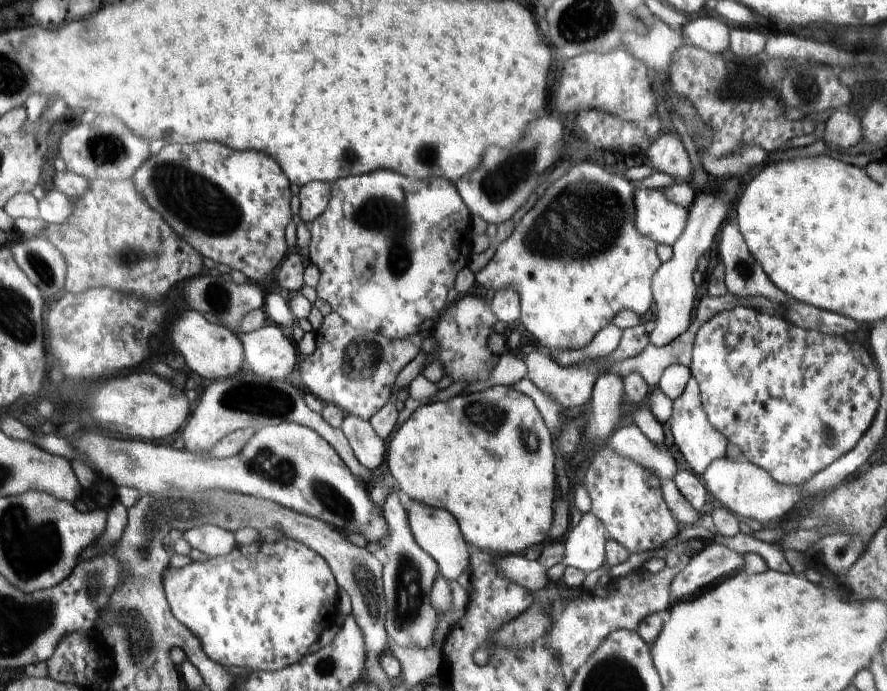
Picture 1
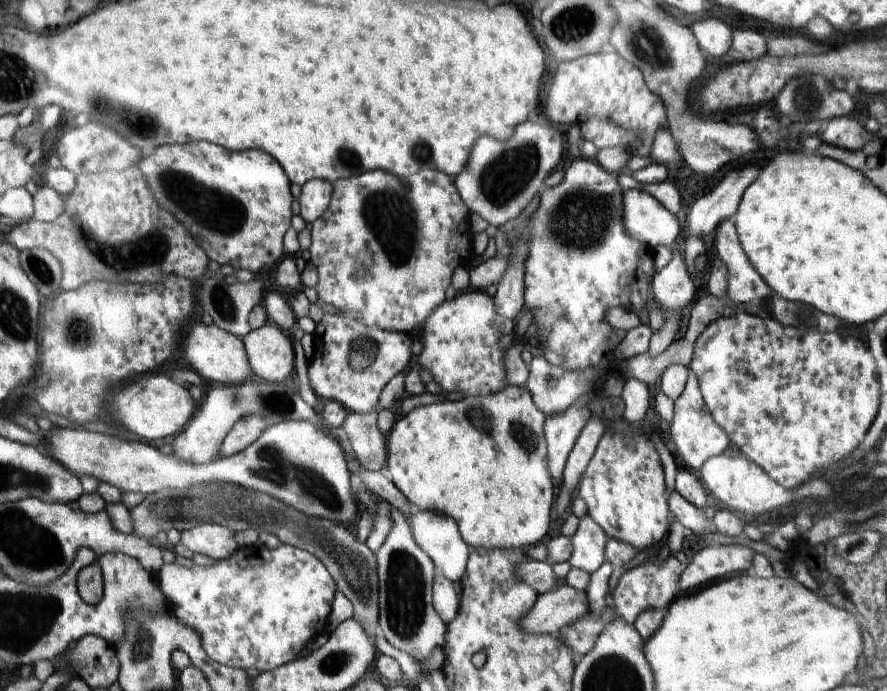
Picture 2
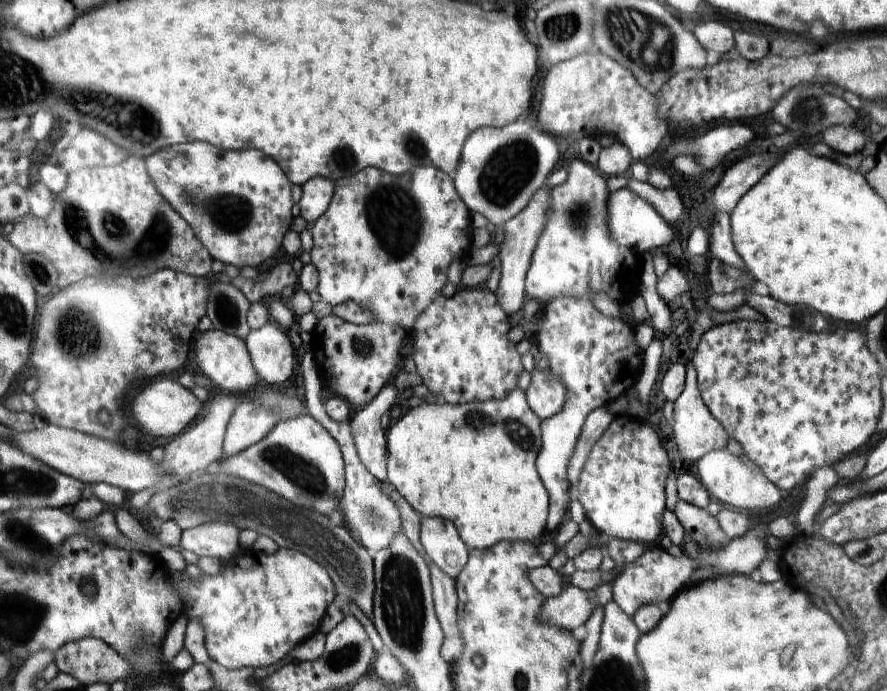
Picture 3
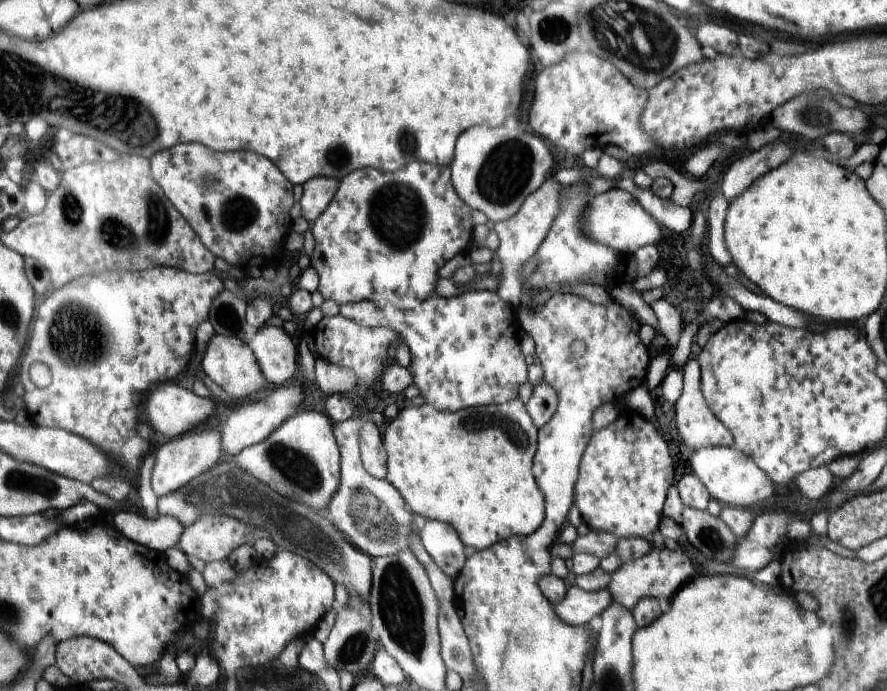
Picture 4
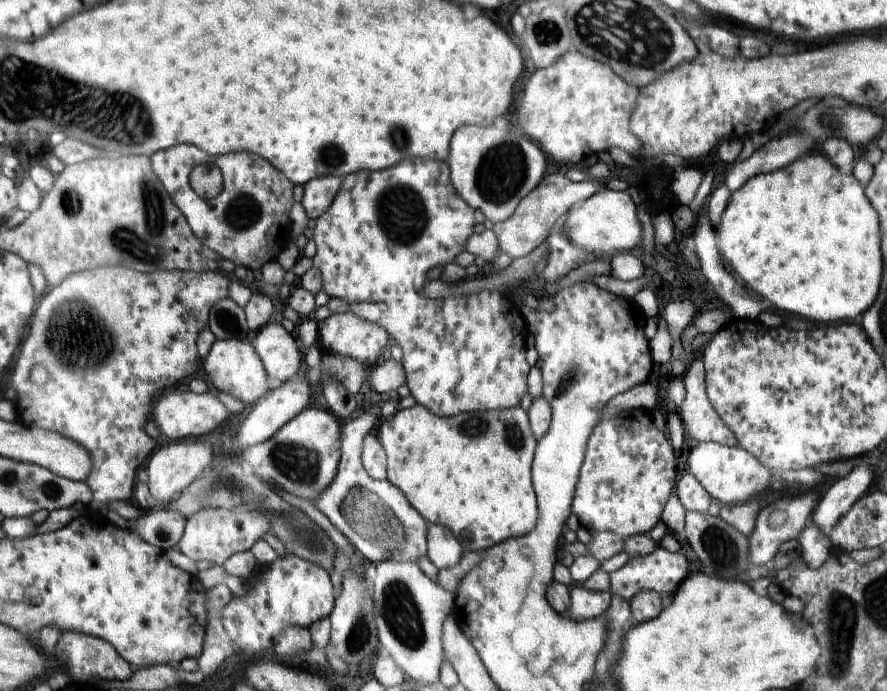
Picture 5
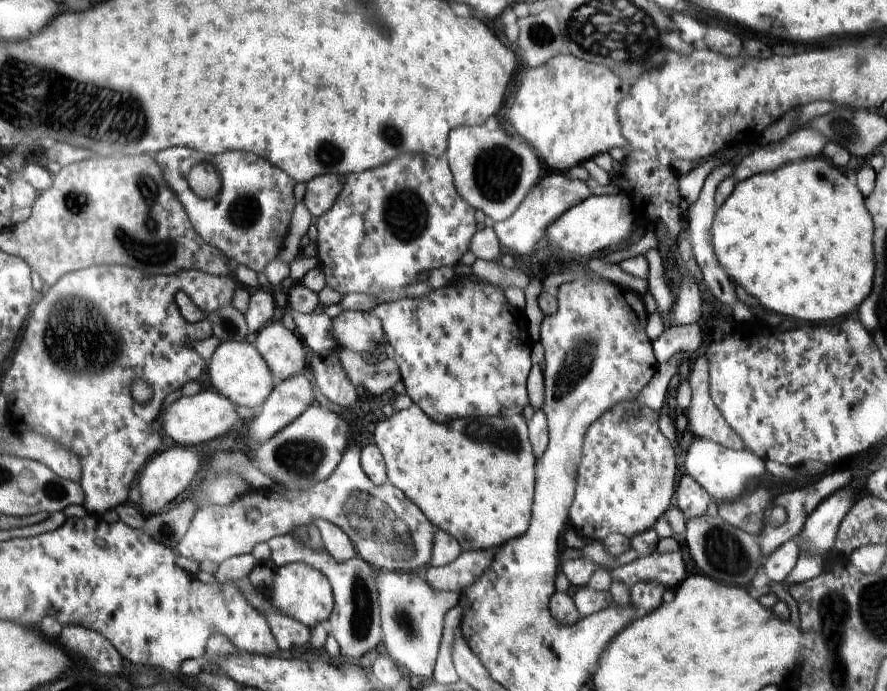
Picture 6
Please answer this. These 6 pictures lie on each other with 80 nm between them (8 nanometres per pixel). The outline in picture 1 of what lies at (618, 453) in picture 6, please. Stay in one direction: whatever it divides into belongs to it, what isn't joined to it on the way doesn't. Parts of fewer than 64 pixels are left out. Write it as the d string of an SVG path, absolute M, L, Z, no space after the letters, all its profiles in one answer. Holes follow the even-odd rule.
M606 444L596 448L593 460L589 461L583 483L591 500L589 512L596 515L606 526L610 539L624 546L630 554L632 552L640 554L640 552L659 549L666 540L676 536L676 532L678 532L676 516L673 511L668 510L668 503L665 501L664 491L661 489L662 480L653 470L618 454Z

